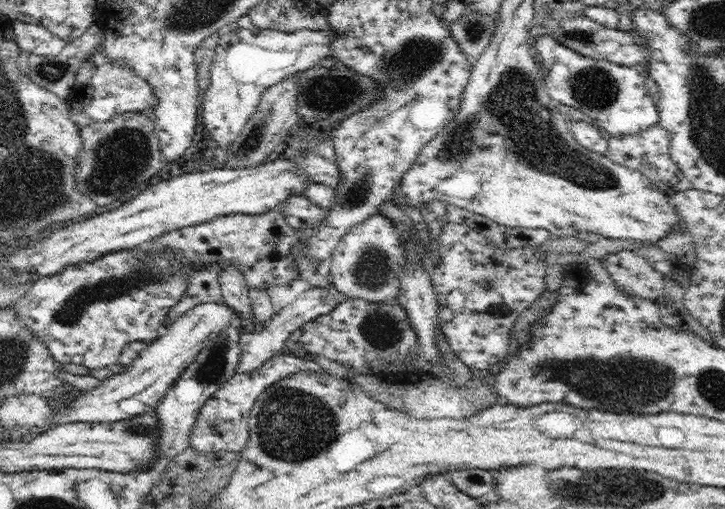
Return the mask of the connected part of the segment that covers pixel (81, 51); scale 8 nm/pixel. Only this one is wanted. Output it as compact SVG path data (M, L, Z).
M95 22L86 32L66 43L58 56L40 56L30 53L28 78L37 88L50 90L62 100L67 100L75 84L74 74L86 54L94 52L103 41L103 30Z

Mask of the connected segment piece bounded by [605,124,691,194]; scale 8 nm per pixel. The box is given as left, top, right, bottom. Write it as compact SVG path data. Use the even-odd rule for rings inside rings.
M658 124L640 130L636 135L620 134L620 136L607 135L608 147L606 157L612 162L620 163L628 168L639 170L644 176L652 180L652 185L662 189L665 194L674 194L675 190L691 188L690 183L684 177L673 162L669 154L669 134L665 128Z

